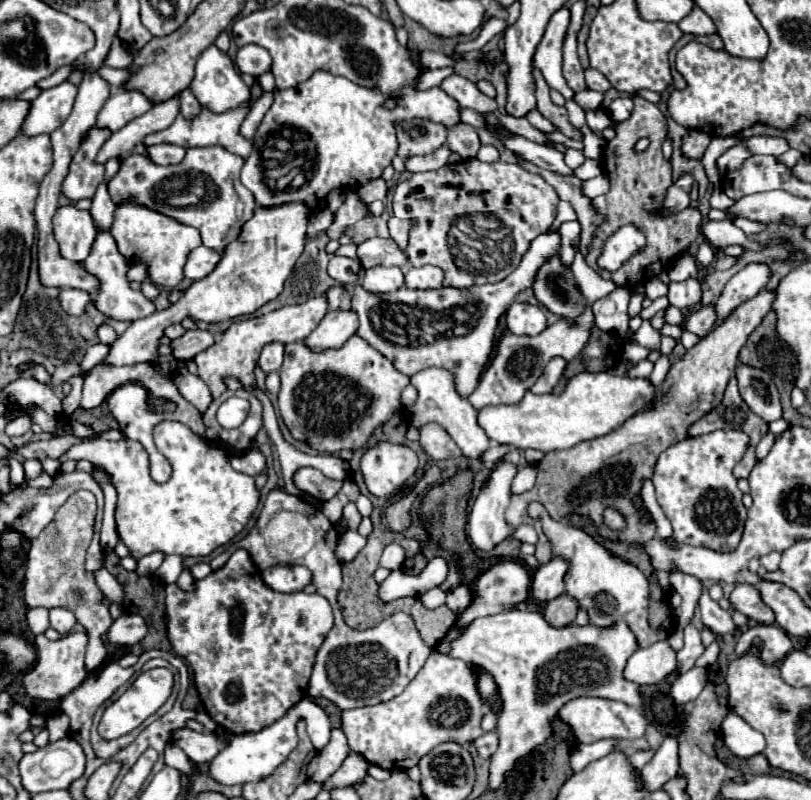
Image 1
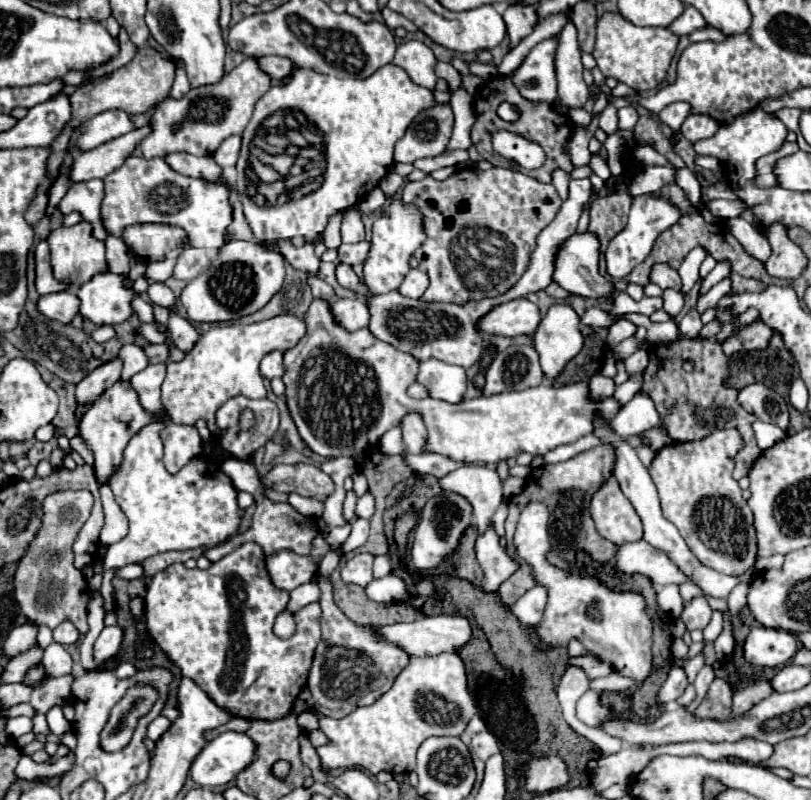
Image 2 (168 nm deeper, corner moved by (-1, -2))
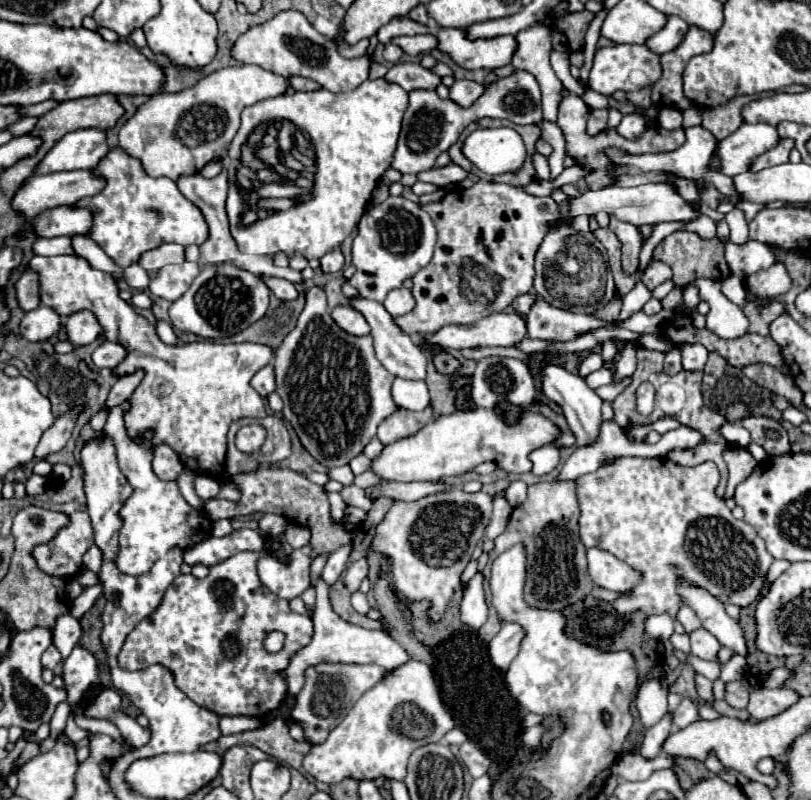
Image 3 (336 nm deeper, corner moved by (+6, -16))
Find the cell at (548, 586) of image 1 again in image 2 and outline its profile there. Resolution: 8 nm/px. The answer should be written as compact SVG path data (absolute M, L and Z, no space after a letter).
M536 584L516 600L516 604L512 606L512 612L524 628L536 626L544 616L546 602L548 602L548 588L542 584Z

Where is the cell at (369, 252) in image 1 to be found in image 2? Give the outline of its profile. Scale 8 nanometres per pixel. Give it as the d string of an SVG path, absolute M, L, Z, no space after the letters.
M356 242L356 244L340 244L338 248L338 258L342 262L348 262L350 266L354 264L364 264L368 254L370 254L370 242Z

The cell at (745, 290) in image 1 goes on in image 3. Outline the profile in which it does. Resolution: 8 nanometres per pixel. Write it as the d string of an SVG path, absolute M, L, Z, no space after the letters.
M687 344L687 348L681 348L683 354L683 370L697 372L703 370L709 352L701 344Z

